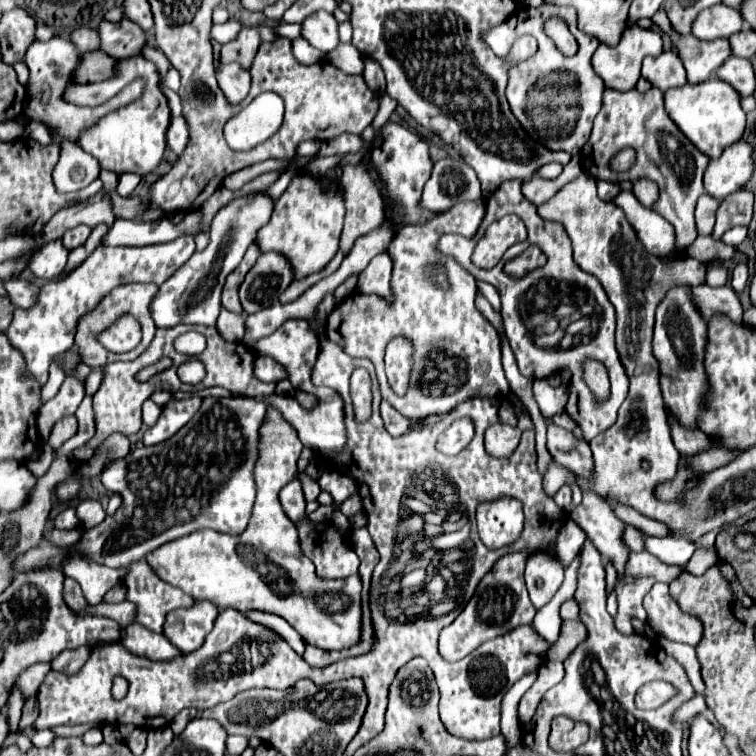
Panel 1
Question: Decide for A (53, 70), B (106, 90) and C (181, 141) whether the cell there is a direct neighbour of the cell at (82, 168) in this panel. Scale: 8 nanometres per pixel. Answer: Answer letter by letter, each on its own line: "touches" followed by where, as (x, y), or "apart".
A: touches (68, 141)
B: touches (89, 154)
C: apart

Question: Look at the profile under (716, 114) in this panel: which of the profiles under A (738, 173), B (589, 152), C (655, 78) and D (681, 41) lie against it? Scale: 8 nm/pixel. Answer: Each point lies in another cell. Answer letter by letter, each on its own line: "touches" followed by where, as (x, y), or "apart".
A: touches (725, 148)
B: touches (681, 130)
C: touches (675, 86)
D: touches (699, 82)

